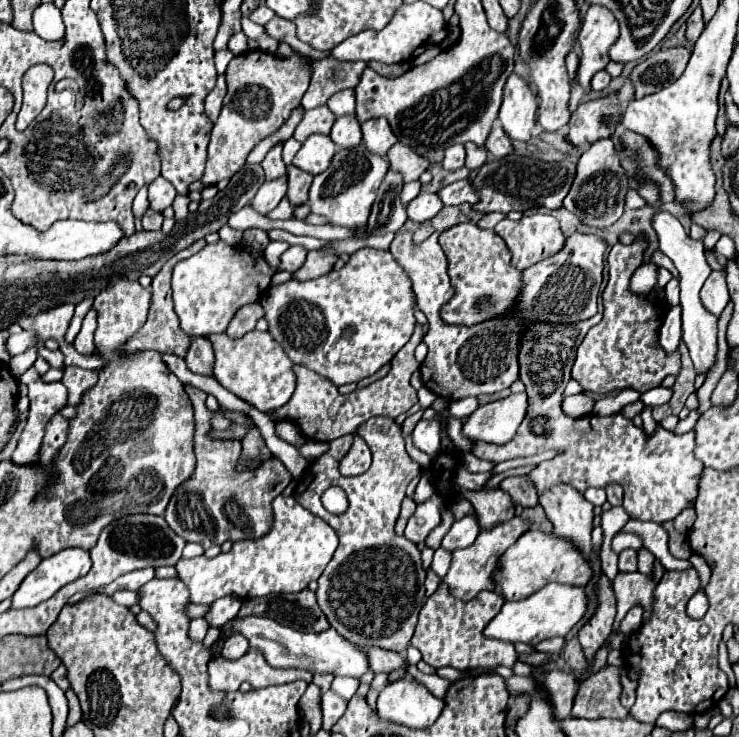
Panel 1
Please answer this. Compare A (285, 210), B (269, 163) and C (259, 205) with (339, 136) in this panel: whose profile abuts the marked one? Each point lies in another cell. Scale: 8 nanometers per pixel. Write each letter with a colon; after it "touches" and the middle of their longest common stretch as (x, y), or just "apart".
A: apart
B: apart
C: apart

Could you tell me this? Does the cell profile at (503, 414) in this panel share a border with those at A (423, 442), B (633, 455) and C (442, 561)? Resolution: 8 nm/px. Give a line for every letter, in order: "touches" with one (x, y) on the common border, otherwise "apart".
A: apart
B: touches (515, 432)
C: apart

